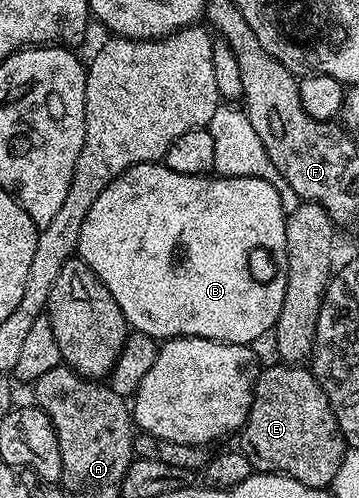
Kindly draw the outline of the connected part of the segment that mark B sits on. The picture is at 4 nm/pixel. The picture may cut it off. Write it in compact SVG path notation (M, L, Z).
M143 162L121 172L94 200L86 220L82 220L82 236L78 257L96 273L98 280L106 284L110 296L118 300L124 318L132 330L140 330L157 340L170 338L205 338L230 344L256 344L264 333L271 331L282 312L282 300L286 296L288 257L286 256L286 224L288 219L282 208L282 200L274 188L261 178L221 178L202 174L174 172L160 162Z

